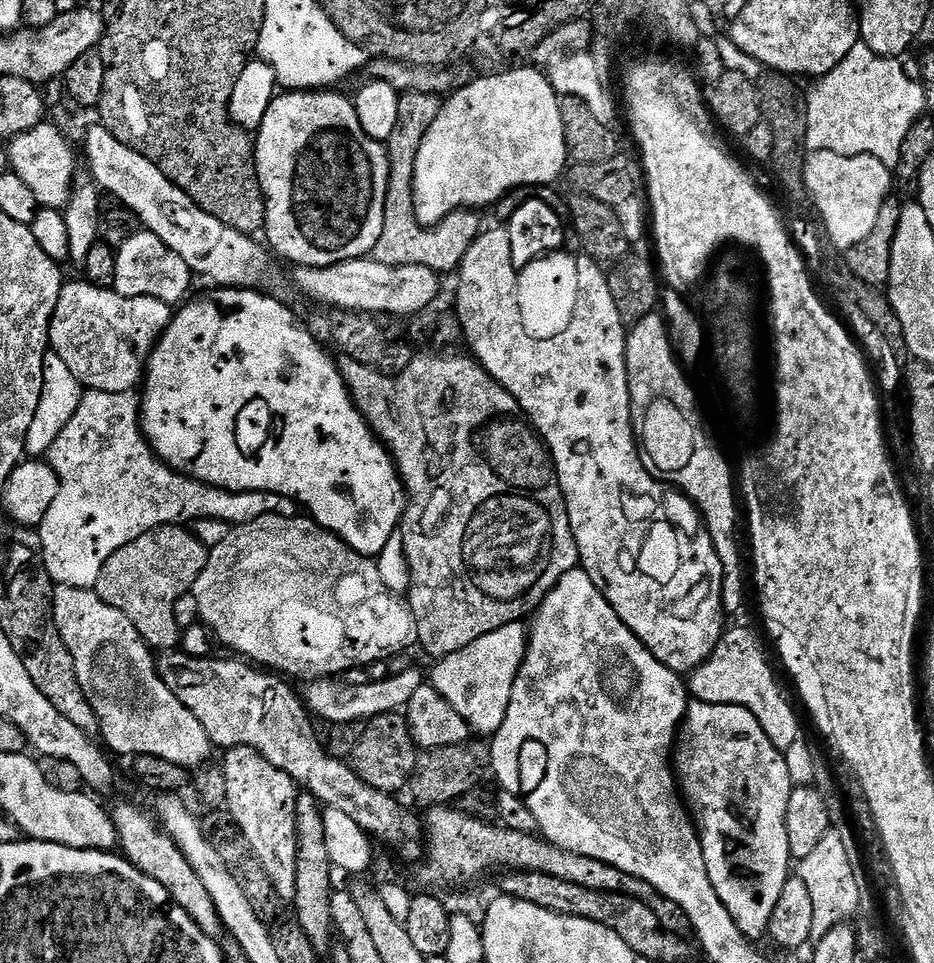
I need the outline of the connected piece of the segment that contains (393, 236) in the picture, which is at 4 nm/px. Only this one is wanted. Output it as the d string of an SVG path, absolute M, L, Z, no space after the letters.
M421 92L403 93L398 102L398 122L395 123L394 132L386 141L388 185L386 202L382 210L382 232L378 234L378 242L370 254L371 259L386 266L424 266L441 274L455 273L466 250L470 250L470 246L482 231L481 213L476 210L461 211L459 214L442 218L440 222L431 226L420 224L414 214L412 198L414 162L426 130L430 130L434 118L438 118L441 103L441 97Z

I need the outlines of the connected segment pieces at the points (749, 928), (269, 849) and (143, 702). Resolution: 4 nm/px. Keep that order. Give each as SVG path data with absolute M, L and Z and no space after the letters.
M699 702L689 703L688 712L684 719L680 721L679 729L676 733L676 742L674 745L674 775L678 785L678 791L691 815L692 823L696 826L696 833L700 835L700 845L702 846L702 858L706 858L706 874L726 910L730 910L730 918L742 930L742 934L748 940L760 942L768 936L768 927L770 918L774 914L774 906L778 906L778 898L782 898L782 890L790 878L788 864L793 863L792 851L790 850L790 838L786 838L786 806L790 806L790 794L794 787L790 778L790 770L784 761L784 752L766 738L758 718L750 714L742 706L733 704L701 704Z
M229 748L223 753L226 774L226 811L242 830L252 853L266 870L281 901L294 898L296 865L296 797L298 785L278 766L270 766L253 748Z
M61 584L52 589L52 617L56 620L56 629L59 630L62 642L74 662L78 686L82 686L82 690L94 710L98 732L99 735L104 735L105 741L103 740L103 743L105 745L108 743L118 755L124 756L124 758L134 755L148 755L156 762L173 763L174 766L182 767L187 770L195 770L199 768L201 764L209 763L211 756L208 755L214 752L212 739L206 734L206 730L202 730L202 722L198 722L198 718L194 718L194 714L190 714L190 710L186 710L186 706L182 706L182 702L178 702L178 698L172 693L170 686L166 686L166 682L159 676L157 672L157 657L154 655L153 649L145 644L144 639L138 634L134 622L130 622L130 618L126 618L126 614L122 614L122 610L114 610L114 606L102 602L102 598L99 594L91 588L71 588L70 586Z

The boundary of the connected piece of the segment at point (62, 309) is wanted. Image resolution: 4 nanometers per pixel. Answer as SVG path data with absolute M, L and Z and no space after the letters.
M77 278L73 284L72 281L65 283L60 289L58 304L54 306L54 314L48 327L48 343L51 351L66 363L70 374L74 374L74 378L85 389L122 394L133 391L141 383L148 357L152 355L152 350L160 341L162 333L168 329L173 315L173 305L158 298L120 296L112 288L99 288Z

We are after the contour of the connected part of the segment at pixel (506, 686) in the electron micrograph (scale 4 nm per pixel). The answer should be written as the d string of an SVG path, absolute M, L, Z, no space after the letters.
M523 623L507 624L490 634L482 634L478 642L470 642L470 646L454 654L439 657L433 663L436 665L432 668L432 676L430 672L430 683L462 718L466 718L469 729L477 737L491 738L506 718L510 694L527 649L528 628Z

